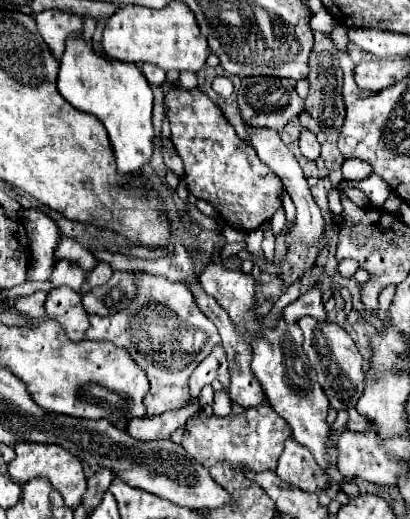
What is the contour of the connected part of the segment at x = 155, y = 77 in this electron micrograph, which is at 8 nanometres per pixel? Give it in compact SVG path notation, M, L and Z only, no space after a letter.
M144 64L142 72L152 86L162 86L166 82L166 72L162 68L156 68L154 64Z

